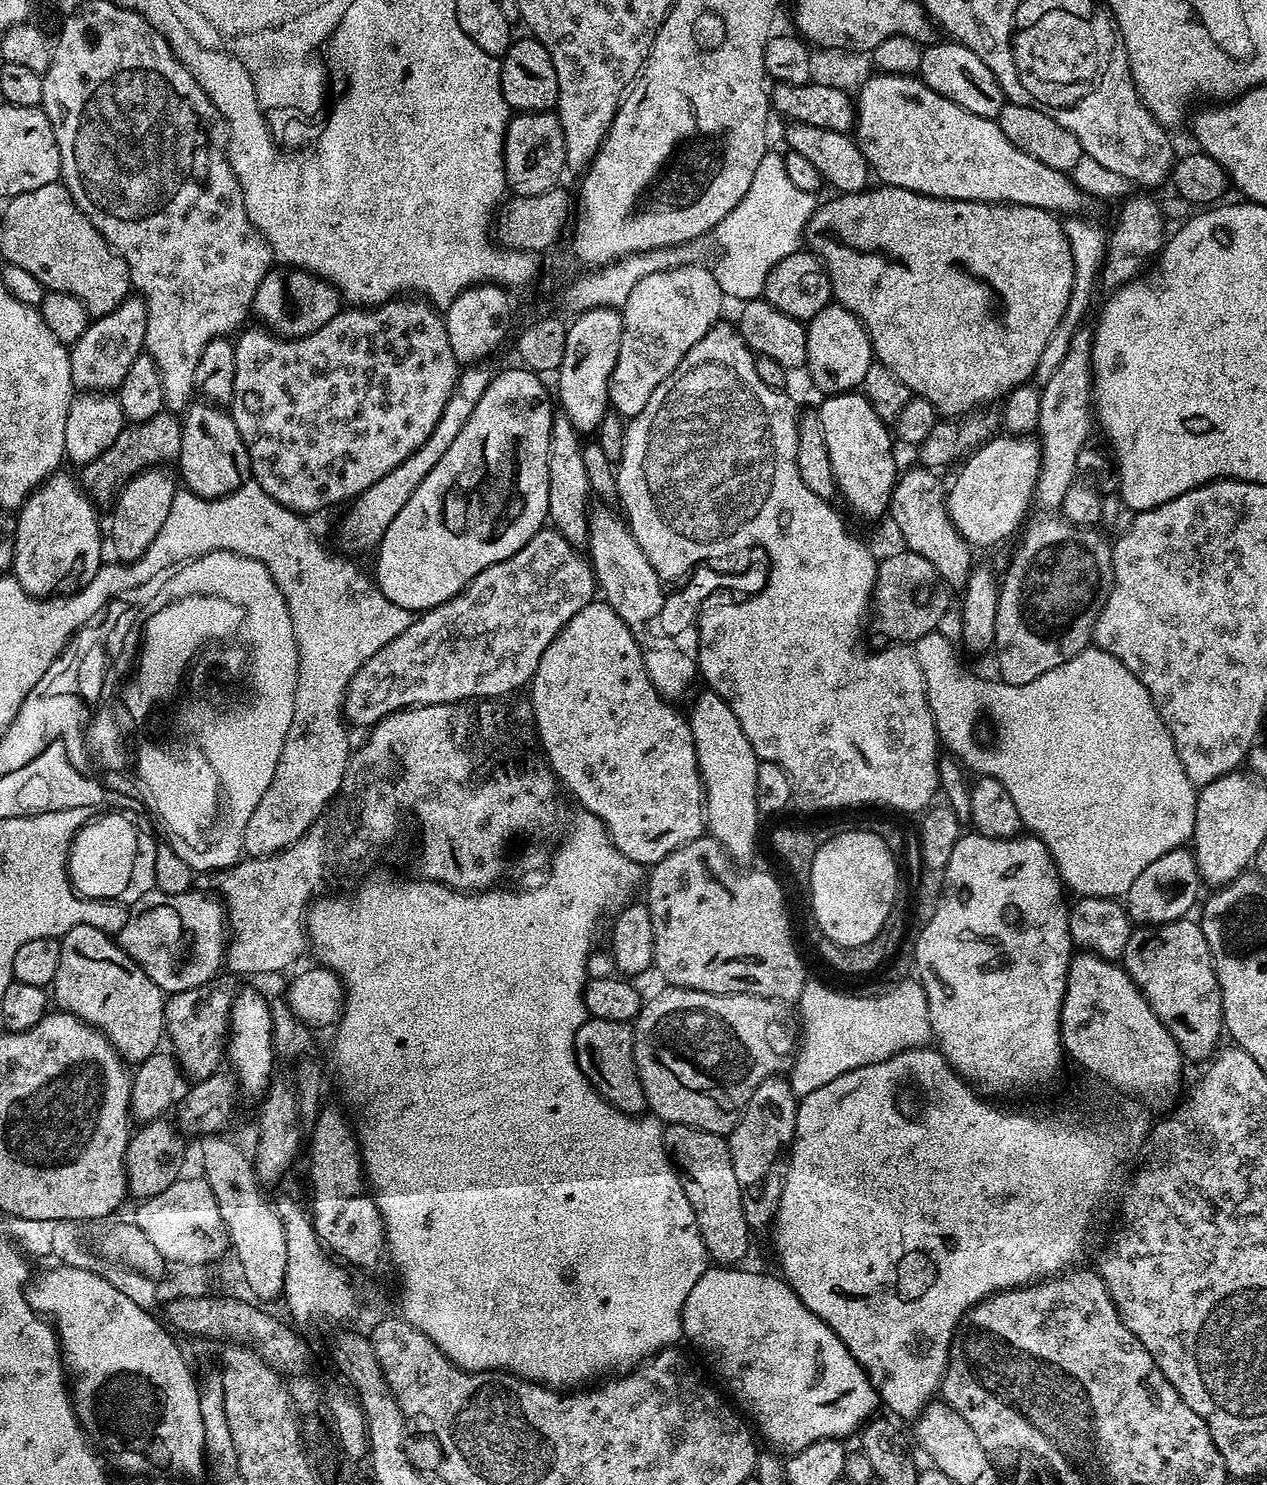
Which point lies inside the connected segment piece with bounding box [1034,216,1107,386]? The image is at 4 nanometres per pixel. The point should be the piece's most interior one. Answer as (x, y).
(1088, 243)

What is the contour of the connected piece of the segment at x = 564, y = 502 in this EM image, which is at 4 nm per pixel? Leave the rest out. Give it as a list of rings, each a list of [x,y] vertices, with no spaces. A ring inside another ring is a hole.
[[[563,414],[552,417],[550,426],[550,450],[546,454],[548,471],[548,520],[551,527],[566,538],[566,542],[577,546],[588,542],[588,513],[590,511],[590,478],[586,478],[586,462],[582,458],[584,444],[582,434]]]

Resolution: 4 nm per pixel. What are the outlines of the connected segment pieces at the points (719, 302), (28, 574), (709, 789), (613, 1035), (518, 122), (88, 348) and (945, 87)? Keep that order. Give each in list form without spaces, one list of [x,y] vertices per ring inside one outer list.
[[[684,264],[680,268],[671,268],[650,274],[642,278],[634,290],[630,290],[630,298],[626,298],[620,312],[622,318],[622,346],[618,346],[618,358],[614,366],[614,374],[608,387],[608,403],[624,415],[624,418],[637,416],[650,402],[650,394],[658,390],[662,382],[676,367],[682,358],[697,344],[713,324],[721,319],[720,307],[726,303],[723,290],[718,286],[711,267],[699,264]]]
[[[57,470],[54,475],[48,477],[18,509],[18,515],[15,517],[17,520],[14,520],[14,558],[10,572],[20,583],[22,590],[26,590],[26,594],[31,596],[71,596],[73,592],[85,588],[102,567],[100,555],[103,554],[104,548],[100,545],[100,516],[96,513],[97,505],[92,497],[82,490],[79,479],[64,471]]]
[[[703,691],[691,697],[692,709],[686,712],[686,719],[696,743],[698,770],[704,783],[704,823],[707,835],[718,841],[733,861],[741,862],[755,854],[756,831],[762,823],[754,798],[760,760],[754,746],[750,746],[750,738],[742,734],[734,710],[717,692]]]
[[[623,1020],[584,1021],[576,1035],[576,1061],[586,1078],[619,1112],[638,1116],[645,1111],[644,1091],[634,1062],[633,1025]]]
[[[555,111],[521,112],[513,115],[504,131],[504,169],[509,189],[517,196],[533,196],[557,187],[561,183],[560,175],[565,175],[566,142],[562,134],[560,118]]]
[[[129,294],[113,312],[99,316],[89,323],[86,334],[70,348],[70,370],[73,389],[96,393],[111,393],[134,366],[134,358],[144,352],[146,338],[146,302],[136,294]]]
[[[929,43],[920,53],[919,79],[923,80],[926,86],[930,86],[930,90],[942,94],[942,98],[950,98],[950,102],[962,106],[962,110],[970,110],[970,114],[999,117],[1000,111],[1004,109],[1006,97],[1002,86],[998,86],[998,78],[994,78],[990,66],[986,66],[986,62],[982,62],[982,58],[964,44],[936,43]]]

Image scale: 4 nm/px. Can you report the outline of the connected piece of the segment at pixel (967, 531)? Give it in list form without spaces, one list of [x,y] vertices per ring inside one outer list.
[[[997,434],[976,449],[967,460],[959,465],[960,473],[956,476],[952,488],[947,489],[946,503],[948,513],[962,538],[973,549],[992,548],[1003,542],[1007,536],[1017,535],[1016,527],[1024,520],[1024,515],[1034,504],[1038,470],[1040,469],[1040,446],[1035,439],[1023,435]]]

